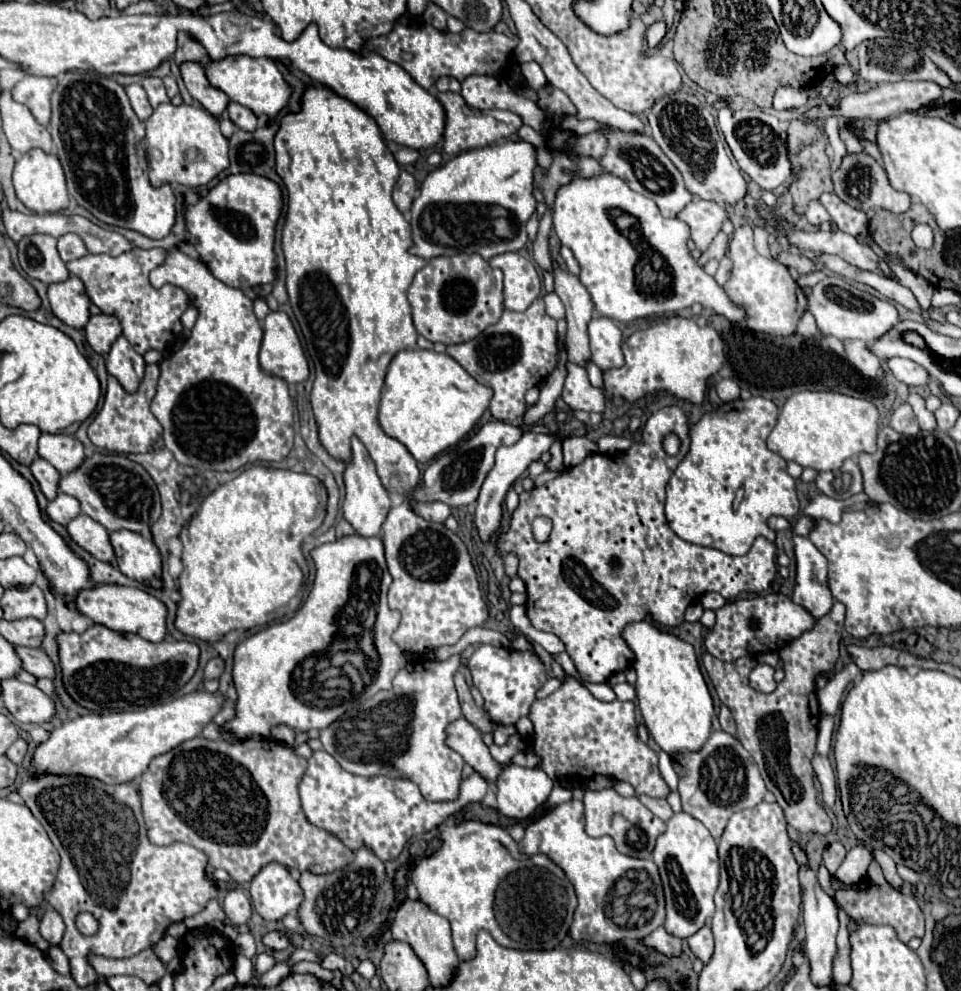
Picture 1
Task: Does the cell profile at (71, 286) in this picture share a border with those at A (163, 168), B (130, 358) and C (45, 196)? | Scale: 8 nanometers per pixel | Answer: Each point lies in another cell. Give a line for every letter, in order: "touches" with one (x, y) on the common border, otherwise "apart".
A: apart
B: apart
C: apart

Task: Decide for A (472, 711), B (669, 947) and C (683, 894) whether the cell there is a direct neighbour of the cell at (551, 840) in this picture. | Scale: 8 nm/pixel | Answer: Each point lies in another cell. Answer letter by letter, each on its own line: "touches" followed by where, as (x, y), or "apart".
A: apart
B: touches (652, 931)
C: touches (665, 917)

